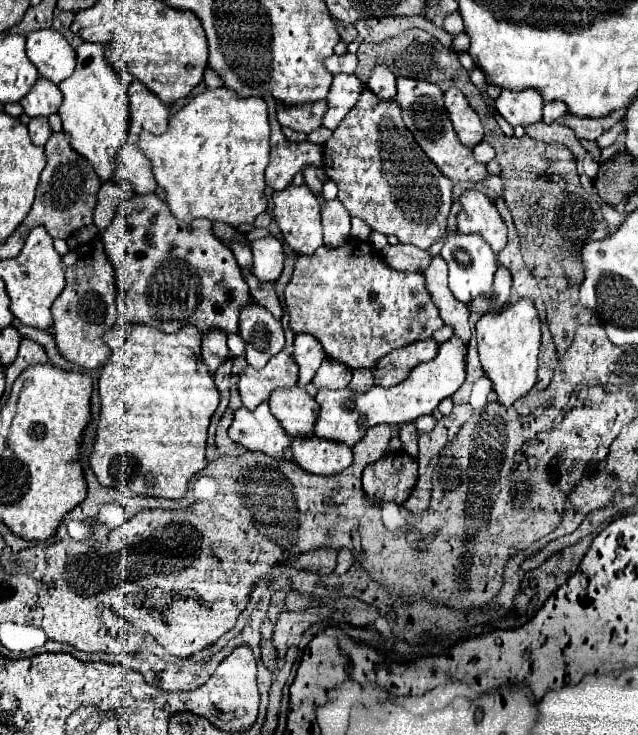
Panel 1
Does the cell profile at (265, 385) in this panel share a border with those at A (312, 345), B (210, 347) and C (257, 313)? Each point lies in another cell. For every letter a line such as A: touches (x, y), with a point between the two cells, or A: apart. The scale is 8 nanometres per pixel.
A: touches (298, 367)
B: apart
C: touches (266, 362)

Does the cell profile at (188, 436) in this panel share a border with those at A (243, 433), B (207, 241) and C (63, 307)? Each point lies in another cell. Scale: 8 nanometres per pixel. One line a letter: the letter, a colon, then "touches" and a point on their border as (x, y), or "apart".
A: apart
B: touches (159, 329)
C: touches (106, 343)

